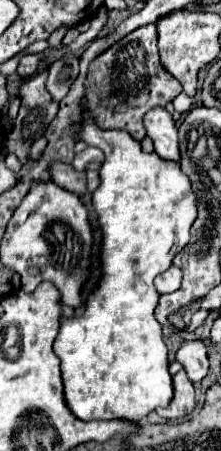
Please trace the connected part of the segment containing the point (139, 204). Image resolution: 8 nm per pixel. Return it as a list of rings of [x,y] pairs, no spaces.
[[[85,125],[77,136],[88,146],[99,147],[105,155],[101,165],[101,183],[93,191],[93,209],[97,213],[101,229],[101,255],[99,267],[101,277],[97,289],[87,295],[85,311],[79,317],[63,319],[53,351],[61,361],[61,377],[65,387],[65,401],[75,417],[83,421],[93,419],[129,419],[141,421],[155,407],[169,405],[173,397],[173,385],[169,375],[167,347],[161,335],[161,325],[155,321],[153,309],[159,293],[153,279],[169,269],[173,257],[187,245],[189,229],[195,221],[195,193],[191,181],[181,173],[179,165],[161,159],[155,151],[145,153],[141,143],[135,141],[127,131],[103,131],[97,125]]]

